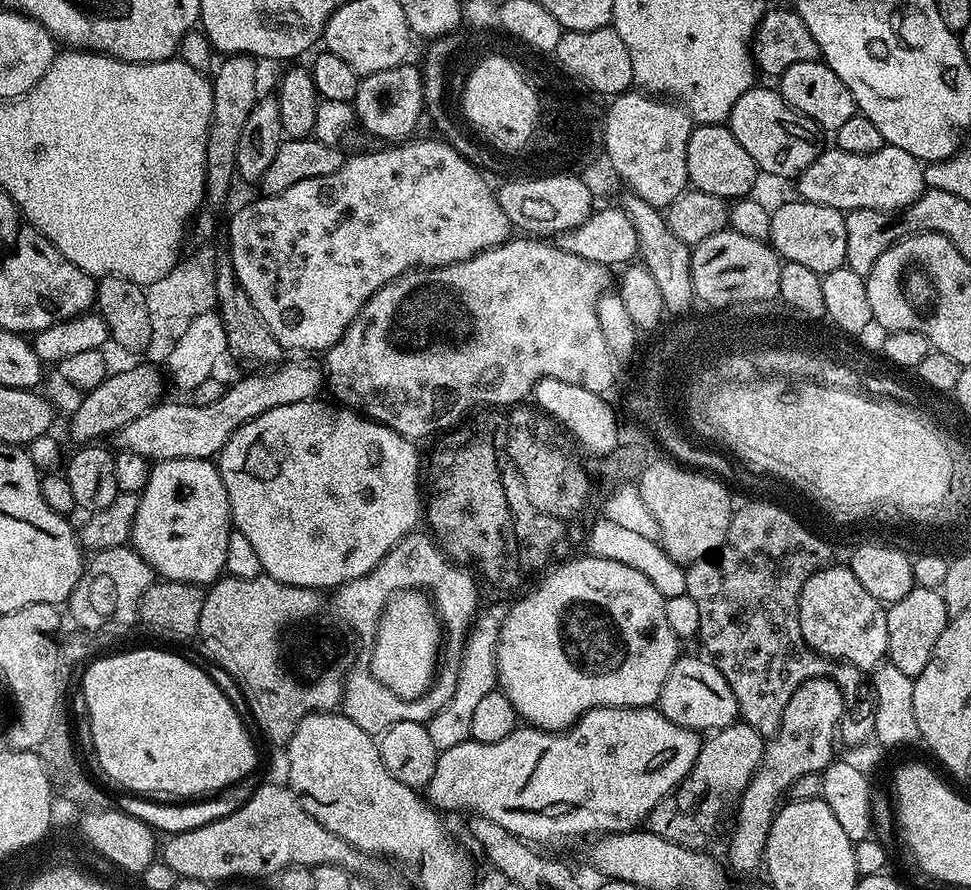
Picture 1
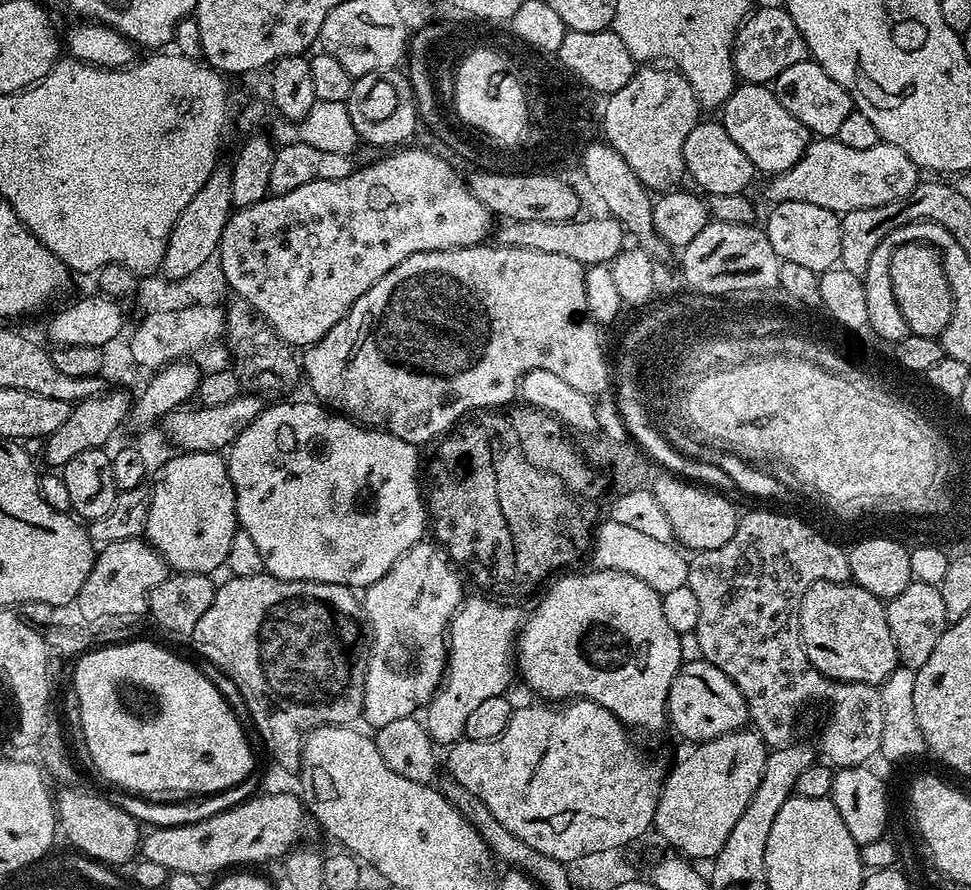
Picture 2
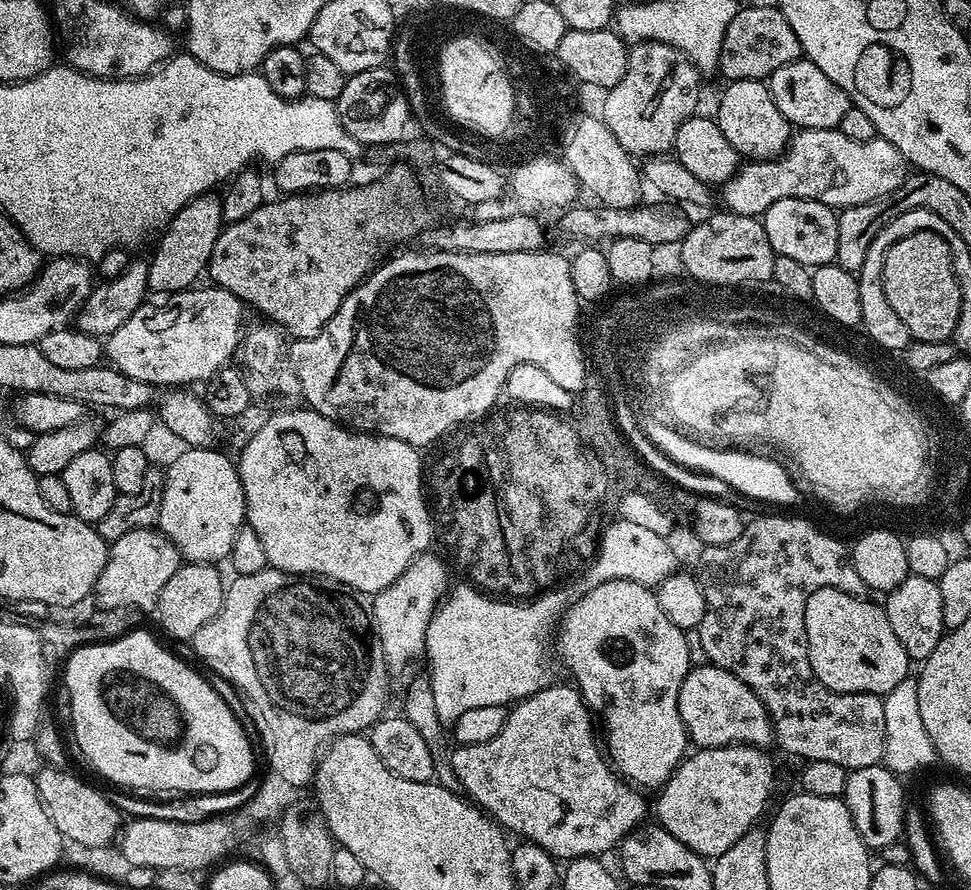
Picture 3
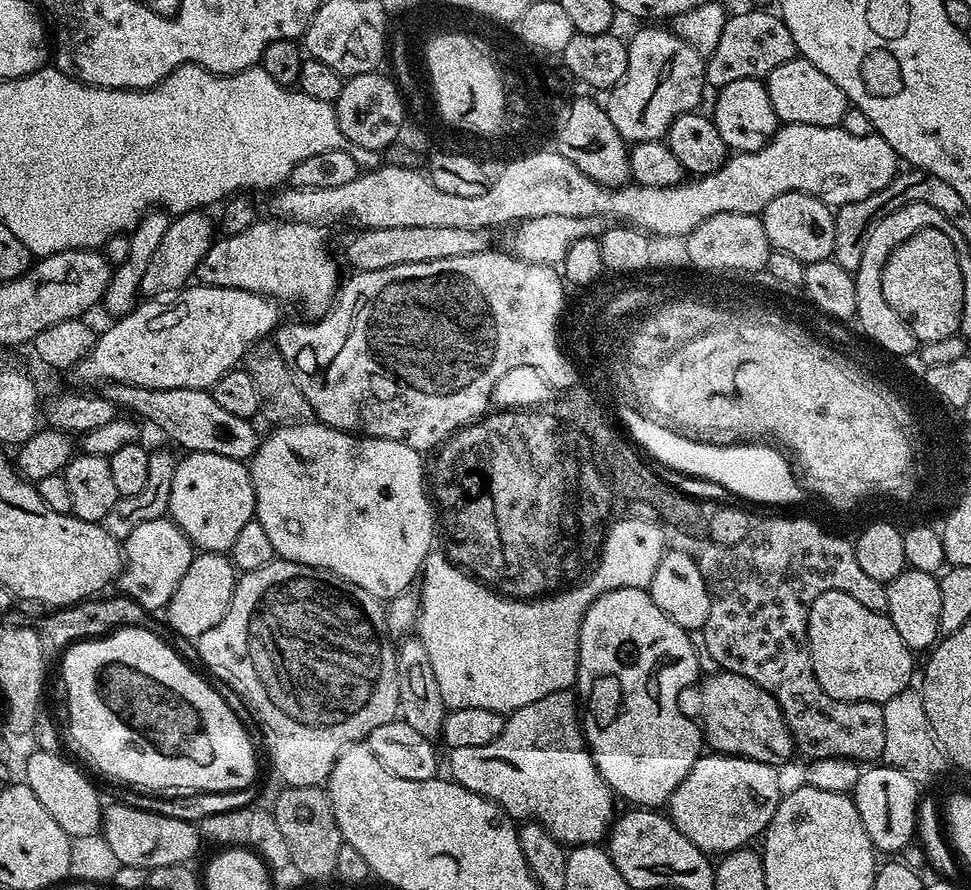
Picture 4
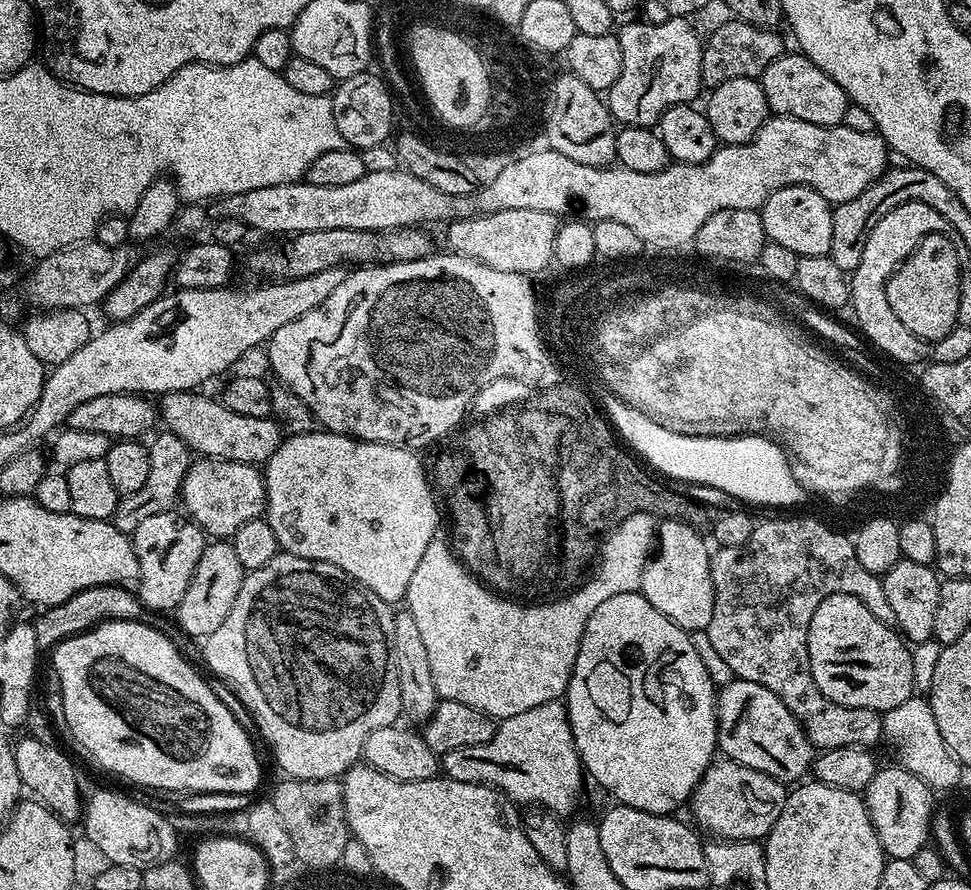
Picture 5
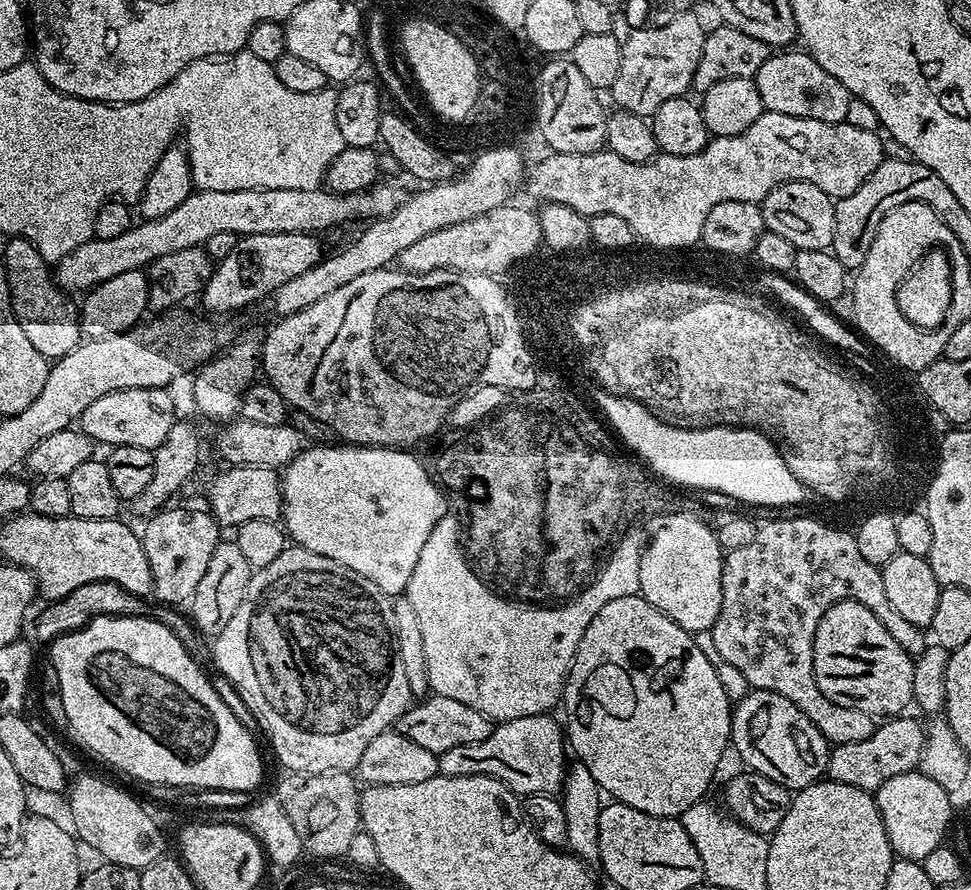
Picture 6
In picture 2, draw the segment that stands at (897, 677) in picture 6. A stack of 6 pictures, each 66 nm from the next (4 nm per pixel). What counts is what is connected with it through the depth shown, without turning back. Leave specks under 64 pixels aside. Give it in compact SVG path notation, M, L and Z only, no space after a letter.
M814 582L800 603L800 633L808 661L829 680L880 686L898 667L885 601L854 582Z

